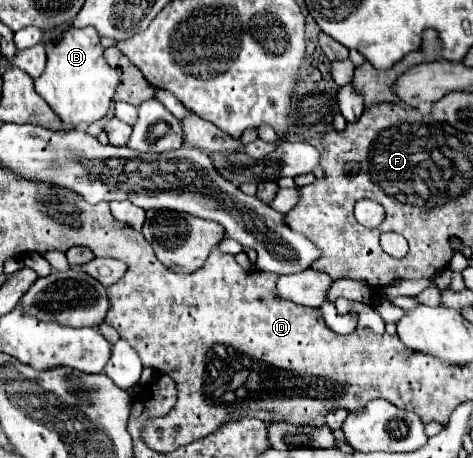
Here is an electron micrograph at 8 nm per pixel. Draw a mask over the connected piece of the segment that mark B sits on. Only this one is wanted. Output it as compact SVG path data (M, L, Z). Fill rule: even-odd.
M71 27L61 41L45 43L47 47L47 67L39 79L35 79L35 91L47 101L47 105L57 113L57 117L69 125L77 127L81 123L95 123L101 119L117 87L117 73L103 59L103 47L99 45L99 35L93 27L77 29Z

